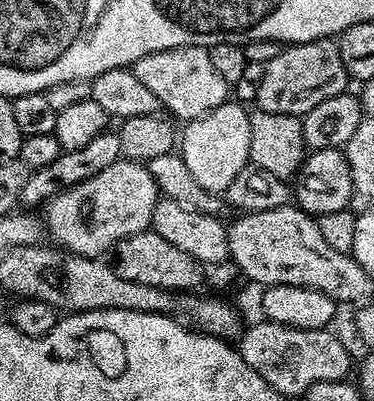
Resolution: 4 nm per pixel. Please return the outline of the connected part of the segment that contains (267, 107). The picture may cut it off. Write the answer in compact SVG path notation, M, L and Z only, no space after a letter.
M332 39L284 45L274 59L265 62L259 73L255 108L291 117L300 117L322 100L345 92L350 84L348 72L340 58L339 44Z

